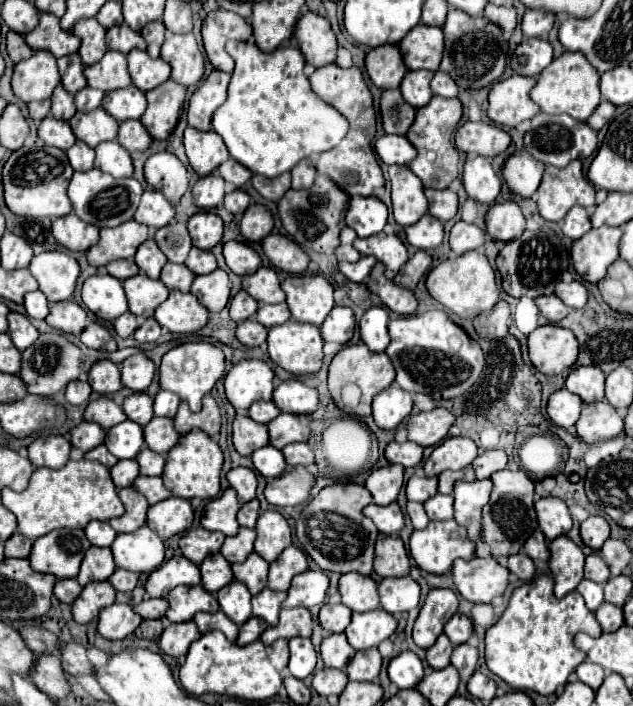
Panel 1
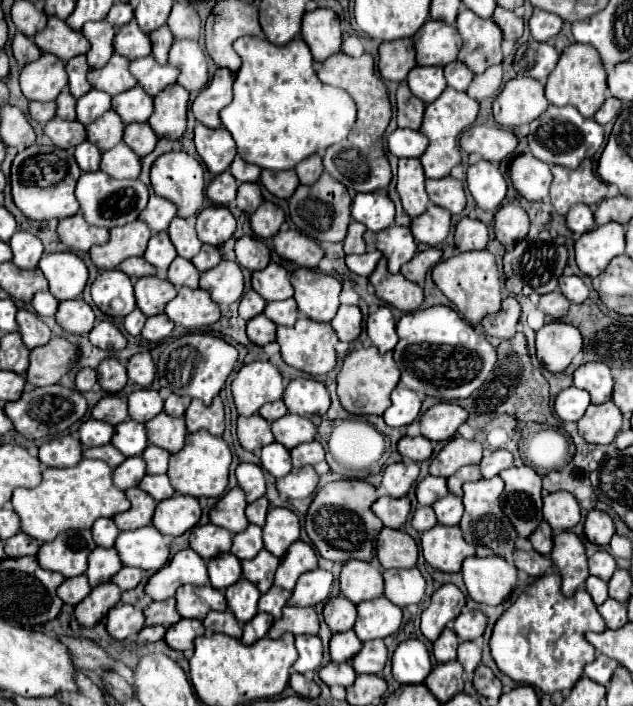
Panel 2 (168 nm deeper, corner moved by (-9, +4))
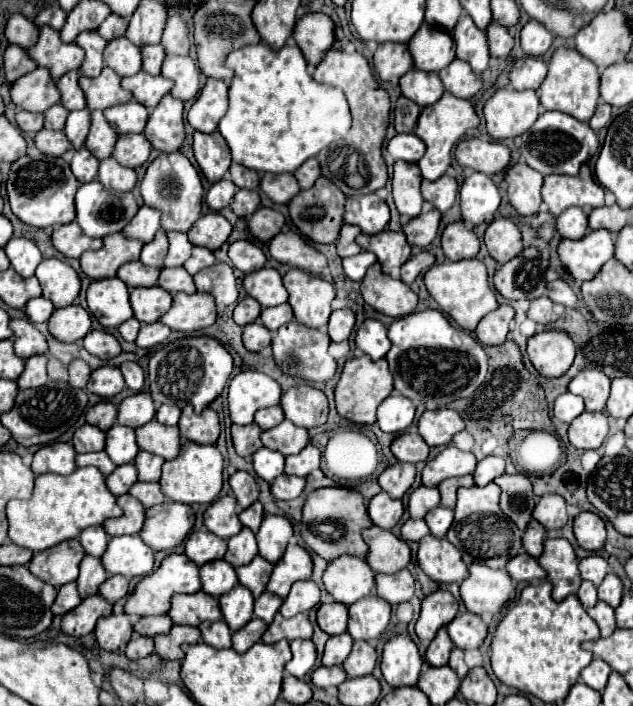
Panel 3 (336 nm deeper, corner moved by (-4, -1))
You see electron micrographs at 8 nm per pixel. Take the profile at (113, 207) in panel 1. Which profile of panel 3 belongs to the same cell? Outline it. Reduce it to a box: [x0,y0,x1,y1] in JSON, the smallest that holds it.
[75,181,137,237]

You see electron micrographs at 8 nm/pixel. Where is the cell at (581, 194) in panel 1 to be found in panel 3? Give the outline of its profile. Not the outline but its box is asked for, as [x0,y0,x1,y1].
[543,165,603,217]

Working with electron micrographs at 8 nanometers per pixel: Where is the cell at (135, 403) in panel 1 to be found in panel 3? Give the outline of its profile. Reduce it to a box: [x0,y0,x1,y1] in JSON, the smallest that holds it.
[117,393,155,429]

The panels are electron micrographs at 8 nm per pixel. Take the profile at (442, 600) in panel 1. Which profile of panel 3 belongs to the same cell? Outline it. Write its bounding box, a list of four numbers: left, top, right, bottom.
[415,589,459,643]

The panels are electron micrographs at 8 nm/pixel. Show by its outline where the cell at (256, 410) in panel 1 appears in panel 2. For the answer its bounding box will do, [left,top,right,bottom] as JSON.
[260,400,288,422]

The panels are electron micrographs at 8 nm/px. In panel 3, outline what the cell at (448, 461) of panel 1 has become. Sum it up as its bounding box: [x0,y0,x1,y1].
[423,445,477,487]

